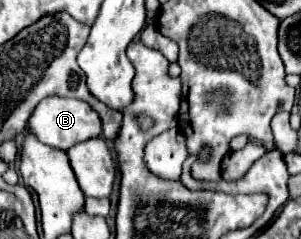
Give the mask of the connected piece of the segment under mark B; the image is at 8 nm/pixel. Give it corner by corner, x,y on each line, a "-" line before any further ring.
68,97
42,99
36,105
32,117
28,119
28,127
42,143
56,147
56,149
64,149
64,151
70,149
72,145
76,145
78,141
84,141
88,137
98,137
102,133
98,113
92,107
88,107
88,103
84,103
80,99
68,99

